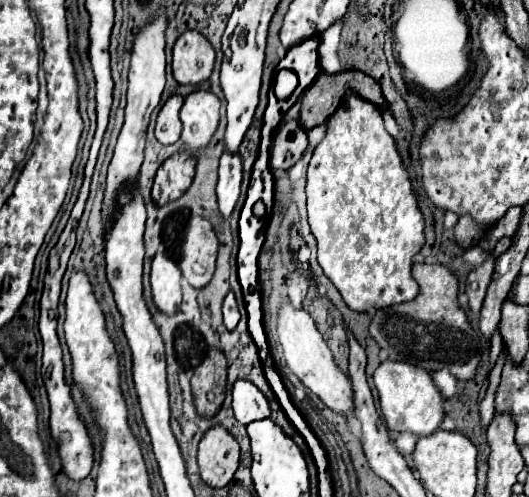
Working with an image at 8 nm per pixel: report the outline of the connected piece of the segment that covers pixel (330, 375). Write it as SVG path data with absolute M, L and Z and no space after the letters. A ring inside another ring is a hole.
M284 303L278 315L278 337L284 349L284 359L290 371L312 391L320 397L320 401L332 409L334 413L348 417L354 411L354 391L350 385L350 377L342 371L338 371L332 351L328 349L326 341L322 339L322 333L316 329L314 319L308 315L308 311L298 311L292 307L292 303Z

